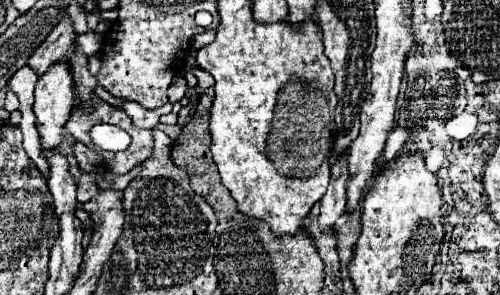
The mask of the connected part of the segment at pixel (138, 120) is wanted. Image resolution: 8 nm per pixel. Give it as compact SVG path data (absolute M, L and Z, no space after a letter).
M125 101L123 103L123 109L125 109L125 113L127 115L131 115L131 119L133 119L133 123L135 123L135 127L145 127L145 129L155 129L157 127L157 123L159 123L159 117L163 115L163 113L169 113L171 111L171 105L166 103L163 107L159 107L159 109L145 109L145 107L141 107L139 103L135 103L135 101Z

